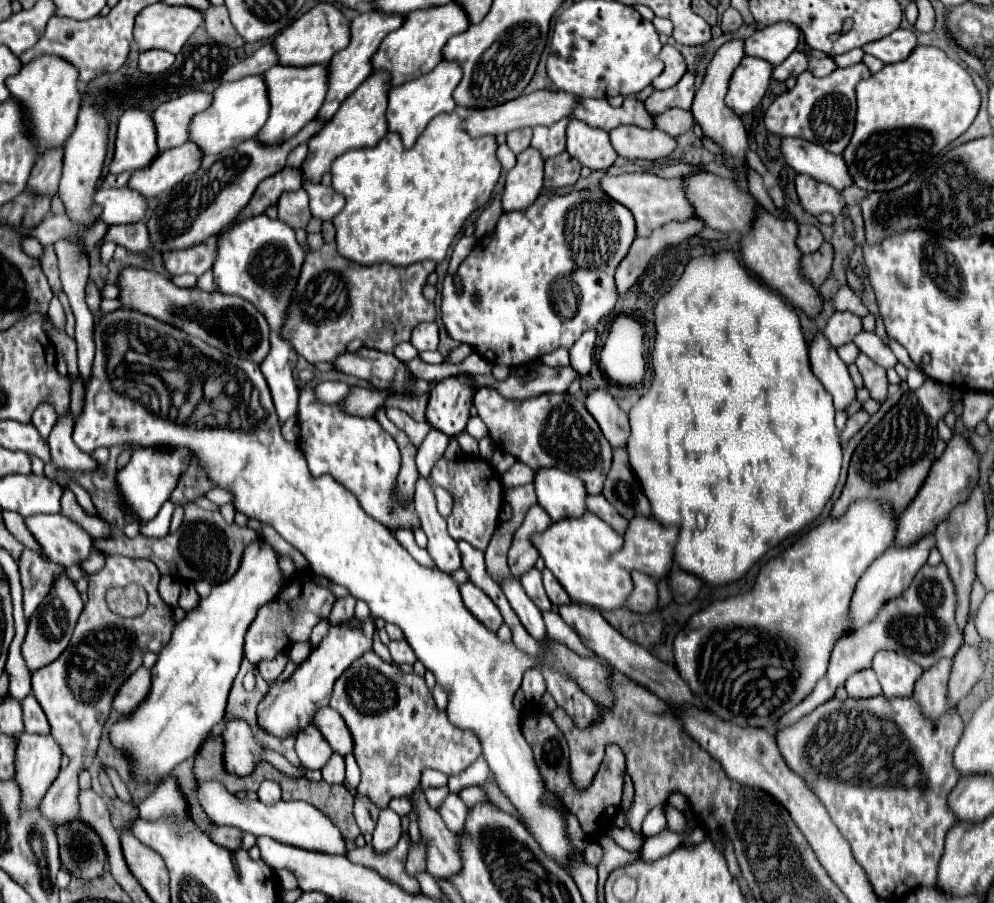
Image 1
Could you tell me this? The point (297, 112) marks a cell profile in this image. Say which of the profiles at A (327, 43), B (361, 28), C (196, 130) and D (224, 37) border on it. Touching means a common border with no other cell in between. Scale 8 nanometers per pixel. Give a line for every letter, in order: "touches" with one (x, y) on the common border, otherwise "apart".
A: touches (300, 67)
B: touches (325, 91)
C: touches (268, 103)
D: apart

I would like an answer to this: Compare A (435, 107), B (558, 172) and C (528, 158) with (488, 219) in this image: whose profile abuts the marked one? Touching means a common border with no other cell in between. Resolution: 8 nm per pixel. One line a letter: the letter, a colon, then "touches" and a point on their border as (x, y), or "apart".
A: apart
B: apart
C: touches (501, 203)

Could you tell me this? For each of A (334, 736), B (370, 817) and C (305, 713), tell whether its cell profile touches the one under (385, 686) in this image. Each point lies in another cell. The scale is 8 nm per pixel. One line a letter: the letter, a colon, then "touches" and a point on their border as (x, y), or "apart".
A: touches (346, 725)
B: touches (370, 801)
C: touches (342, 673)

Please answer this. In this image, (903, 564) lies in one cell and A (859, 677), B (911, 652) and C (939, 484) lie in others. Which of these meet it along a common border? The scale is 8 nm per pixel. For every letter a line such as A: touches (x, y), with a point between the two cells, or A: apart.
A: apart
B: touches (887, 601)
C: touches (913, 543)

